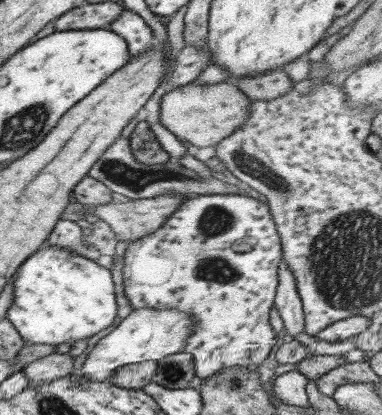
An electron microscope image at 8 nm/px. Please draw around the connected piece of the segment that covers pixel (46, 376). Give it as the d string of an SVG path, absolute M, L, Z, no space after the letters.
M52 352L38 360L31 362L23 367L25 376L28 379L28 385L38 386L44 382L69 376L74 371L74 361L76 358L67 353Z

